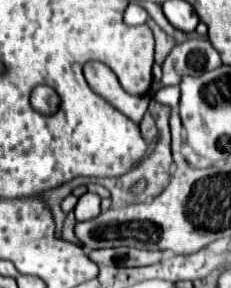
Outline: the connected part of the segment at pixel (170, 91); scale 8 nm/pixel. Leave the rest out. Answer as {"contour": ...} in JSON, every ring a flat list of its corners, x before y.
{"contour":[[163,86,159,92,155,92,153,98,161,104,175,108,179,104,179,86]]}

